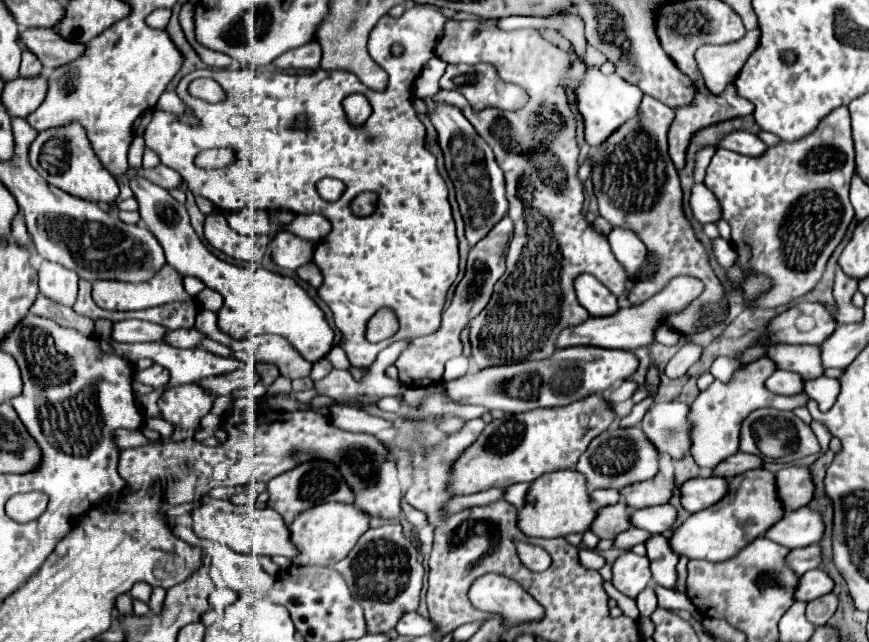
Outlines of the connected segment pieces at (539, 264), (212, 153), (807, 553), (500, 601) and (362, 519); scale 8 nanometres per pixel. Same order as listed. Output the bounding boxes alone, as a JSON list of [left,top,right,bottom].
[[425,20,629,368],[195,148,235,168],[787,544,821,576],[469,574,543,624],[291,504,369,566]]

